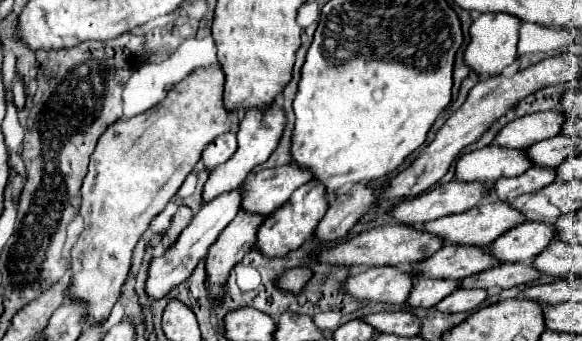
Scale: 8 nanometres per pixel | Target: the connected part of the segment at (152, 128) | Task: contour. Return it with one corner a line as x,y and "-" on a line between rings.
215,65
207,69
195,69
189,77
185,77
167,93
163,103
135,117
115,121
101,135
89,161
89,173
83,179
81,187
79,215
85,221
85,229
71,249
73,279
69,291
71,297
77,295
79,299
87,301
87,315
91,323
103,323
109,317
115,301
119,299
119,289
127,279
133,249
143,231
149,227
151,219
157,217
173,199
185,177
193,171
195,163
199,161
205,145
209,145
219,135
227,133
229,127
237,121
239,117
227,113
223,107
223,71
219,65

